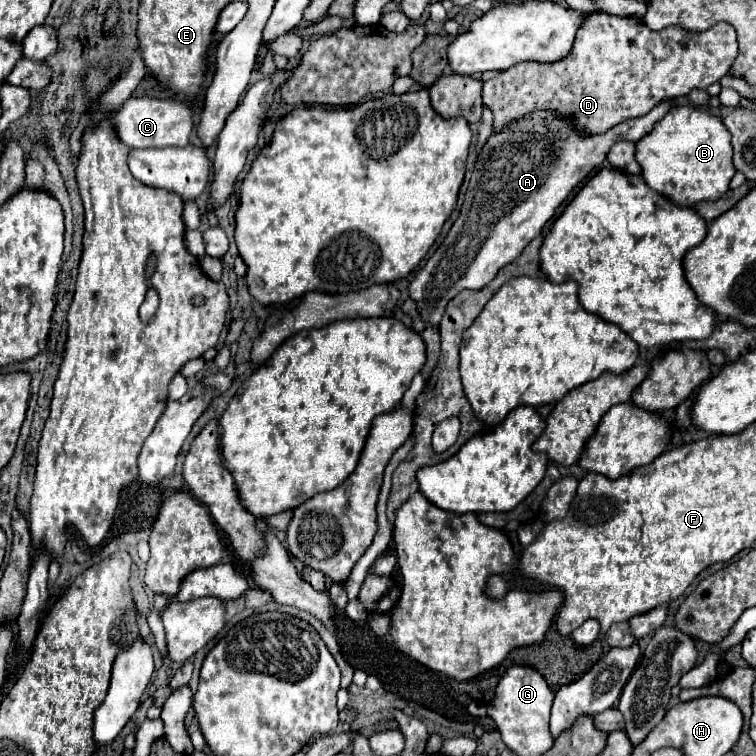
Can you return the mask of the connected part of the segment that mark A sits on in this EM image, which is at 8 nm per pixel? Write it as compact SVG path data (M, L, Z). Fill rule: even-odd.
M663 102L659 108L653 108L651 114L619 124L599 136L575 136L571 124L563 124L563 120L543 120L543 116L531 116L531 120L515 124L511 132L493 132L475 162L461 216L409 284L409 296L417 304L419 318L431 326L439 326L449 300L465 288L481 290L487 286L501 268L511 264L519 252L541 234L545 222L553 218L569 192L587 178L591 170L605 162L615 142L641 140L669 108L671 104Z

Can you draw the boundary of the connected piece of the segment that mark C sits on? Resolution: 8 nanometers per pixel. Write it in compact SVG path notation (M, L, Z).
M127 98L111 118L117 138L129 148L167 148L187 146L193 130L191 110L183 102L157 100L157 98Z

